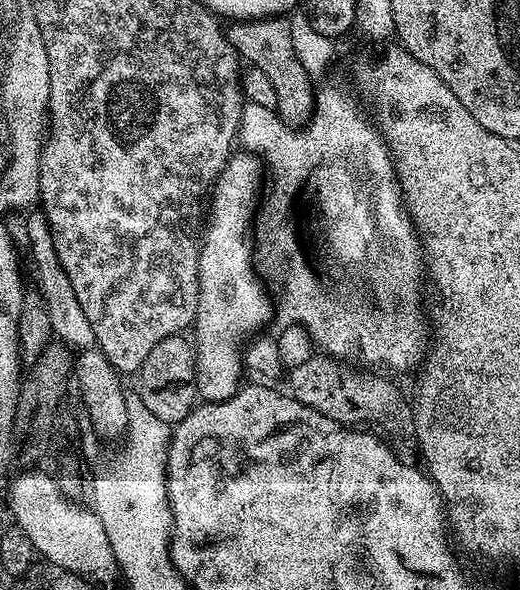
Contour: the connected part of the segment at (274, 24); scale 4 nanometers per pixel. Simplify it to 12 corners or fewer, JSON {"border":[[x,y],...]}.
{"border":[[283,16],[235,20],[225,33],[240,59],[277,91],[275,110],[307,122],[312,75]]}

